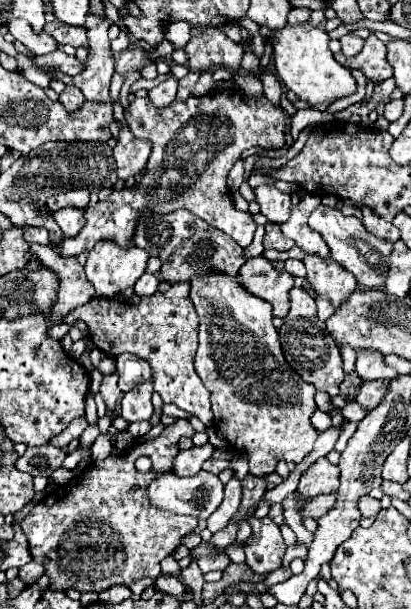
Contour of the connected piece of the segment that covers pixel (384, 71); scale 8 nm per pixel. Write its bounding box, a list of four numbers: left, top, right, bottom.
[335,33,393,83]

